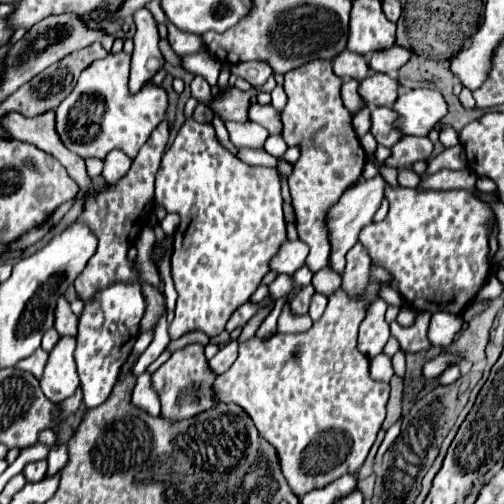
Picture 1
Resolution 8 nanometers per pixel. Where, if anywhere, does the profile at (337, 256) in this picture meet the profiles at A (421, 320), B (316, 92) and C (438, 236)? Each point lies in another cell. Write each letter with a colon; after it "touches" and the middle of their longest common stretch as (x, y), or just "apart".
A: apart
B: touches (325, 222)
C: touches (362, 229)

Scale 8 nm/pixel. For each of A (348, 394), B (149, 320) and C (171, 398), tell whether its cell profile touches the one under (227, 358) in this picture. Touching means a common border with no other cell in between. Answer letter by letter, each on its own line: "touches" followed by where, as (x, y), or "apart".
A: touches (233, 362)
B: apart
C: touches (209, 369)

